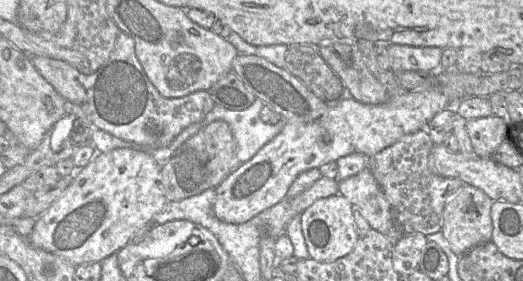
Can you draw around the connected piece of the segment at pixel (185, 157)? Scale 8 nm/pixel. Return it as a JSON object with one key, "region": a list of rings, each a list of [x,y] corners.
{"region":[[[214,121],[187,139],[161,167],[160,181],[168,202],[180,201],[215,189],[237,165],[236,142],[230,126]]]}

